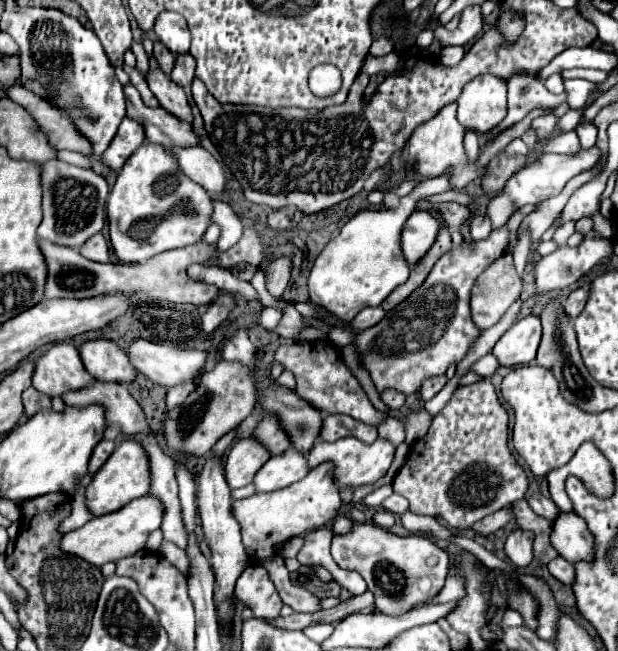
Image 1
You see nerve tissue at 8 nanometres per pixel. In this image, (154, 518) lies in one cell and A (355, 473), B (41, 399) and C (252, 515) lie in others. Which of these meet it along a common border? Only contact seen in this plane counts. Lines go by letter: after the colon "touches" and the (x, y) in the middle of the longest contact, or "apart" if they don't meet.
A: apart
B: apart
C: apart

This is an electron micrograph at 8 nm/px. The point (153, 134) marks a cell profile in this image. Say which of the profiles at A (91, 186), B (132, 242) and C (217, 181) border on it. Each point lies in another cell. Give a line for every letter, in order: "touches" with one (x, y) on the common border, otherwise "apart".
A: apart
B: touches (157, 143)
C: touches (183, 145)

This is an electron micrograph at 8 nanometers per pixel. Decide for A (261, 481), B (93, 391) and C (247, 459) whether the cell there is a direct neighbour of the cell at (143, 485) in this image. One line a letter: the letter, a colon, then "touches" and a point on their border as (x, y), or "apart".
A: apart
B: touches (132, 435)
C: apart

